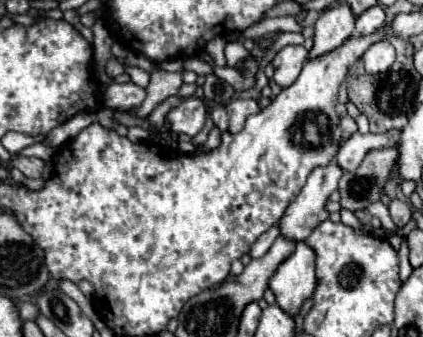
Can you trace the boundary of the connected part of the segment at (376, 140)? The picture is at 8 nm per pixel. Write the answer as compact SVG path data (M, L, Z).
M388 131L388 133L380 133L380 135L376 135L376 133L366 133L366 135L354 133L340 145L338 165L344 171L356 171L370 149L390 147L396 141L398 141L398 131Z

